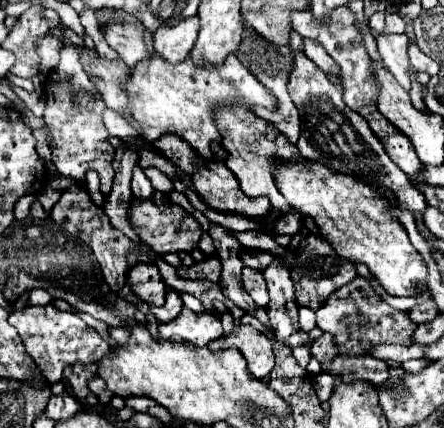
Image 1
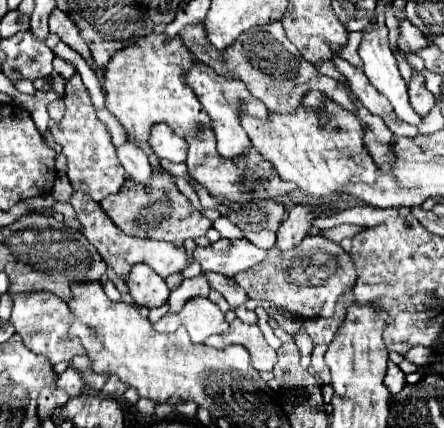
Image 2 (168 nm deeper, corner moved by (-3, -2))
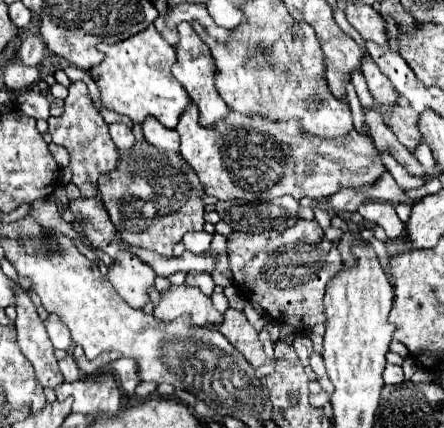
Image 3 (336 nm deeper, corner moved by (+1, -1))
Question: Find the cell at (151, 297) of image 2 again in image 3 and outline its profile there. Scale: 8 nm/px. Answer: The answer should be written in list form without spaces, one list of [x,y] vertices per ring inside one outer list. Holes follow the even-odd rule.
[[[120,250],[110,264],[106,278],[126,304],[130,304],[132,308],[142,308],[150,300],[148,288],[154,284],[156,274],[136,254]]]

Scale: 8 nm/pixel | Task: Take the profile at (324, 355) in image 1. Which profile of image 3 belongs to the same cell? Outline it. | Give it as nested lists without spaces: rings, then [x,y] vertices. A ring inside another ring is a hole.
[[[314,352],[314,354],[312,354],[312,358],[310,358],[310,366],[312,366],[312,370],[316,372],[316,376],[318,376],[318,382],[322,384],[322,388],[324,388],[328,394],[332,394],[332,386],[330,386],[330,380],[326,378],[326,370],[324,370],[322,356]]]

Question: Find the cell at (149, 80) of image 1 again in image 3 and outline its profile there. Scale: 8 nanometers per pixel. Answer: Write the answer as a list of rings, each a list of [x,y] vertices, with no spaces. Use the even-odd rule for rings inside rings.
[[[148,26],[146,30],[118,44],[102,44],[100,52],[104,54],[104,60],[90,68],[90,76],[98,84],[102,106],[130,116],[134,124],[142,124],[144,118],[152,114],[164,126],[176,128],[182,108],[186,108],[190,96],[170,72],[172,64],[176,62],[176,50],[158,34],[158,30]]]

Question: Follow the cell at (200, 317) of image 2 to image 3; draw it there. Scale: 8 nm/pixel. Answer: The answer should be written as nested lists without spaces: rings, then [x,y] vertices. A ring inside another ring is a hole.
[[[172,286],[162,292],[160,302],[154,306],[158,320],[174,320],[182,314],[190,314],[196,326],[212,326],[222,322],[222,314],[212,306],[210,296],[204,296],[194,286]]]

